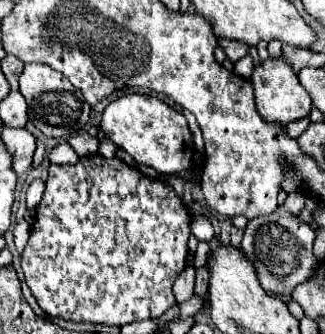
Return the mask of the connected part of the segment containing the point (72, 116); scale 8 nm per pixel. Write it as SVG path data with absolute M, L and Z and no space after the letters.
M25 64L23 72L19 76L19 90L27 100L29 120L47 138L67 140L71 134L83 130L83 126L89 120L91 106L85 104L85 98L81 96L81 92L61 72L57 72L57 70L49 68L49 66Z

